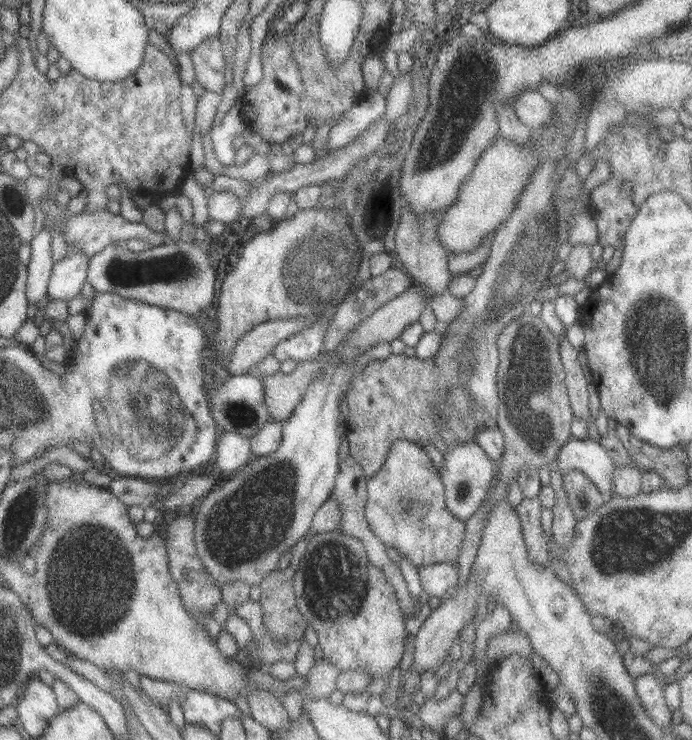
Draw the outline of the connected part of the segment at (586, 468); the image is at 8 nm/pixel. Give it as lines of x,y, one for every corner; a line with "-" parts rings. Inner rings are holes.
569,438
558,450
555,463
561,478
565,473
577,470
589,478
603,497
612,496
610,485
616,466
613,465
601,442
592,441
590,438

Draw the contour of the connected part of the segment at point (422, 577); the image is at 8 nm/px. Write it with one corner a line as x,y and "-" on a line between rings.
437,563
417,568
421,590
427,596
442,599
443,594
457,585
457,567
455,563

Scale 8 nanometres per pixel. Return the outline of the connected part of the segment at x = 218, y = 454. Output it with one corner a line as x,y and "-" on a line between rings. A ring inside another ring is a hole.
220,431
216,439
215,466
224,478
233,475
252,457
249,439
237,433

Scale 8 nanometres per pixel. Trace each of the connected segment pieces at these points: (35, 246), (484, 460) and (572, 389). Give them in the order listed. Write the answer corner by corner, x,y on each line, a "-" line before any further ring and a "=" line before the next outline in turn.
41,229
31,239
31,257
26,267
24,296
28,304
35,305
46,296
46,287
53,265
50,252
50,229
=
473,440
449,448
447,452
443,452
442,457
443,466
438,468
437,472
443,485
445,508
457,520
464,521
479,508
483,496
485,496
485,492
487,492
487,488
491,484
491,476
493,476
496,462
491,460
=
565,336
557,340
559,341
559,358
564,372
564,386
571,413
574,418
585,420
585,424
589,426
589,394
586,392
588,383
583,378
583,370
577,361
578,350
565,340

